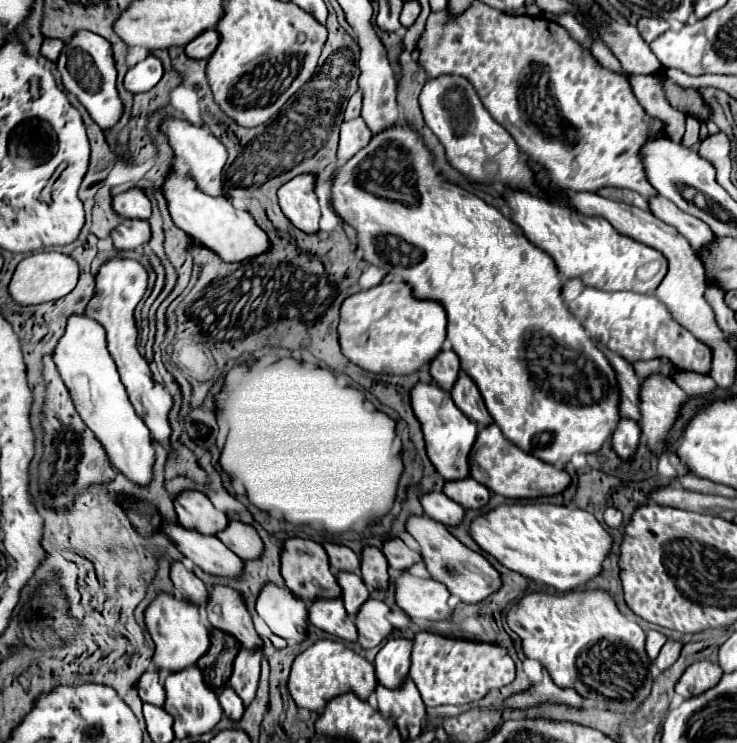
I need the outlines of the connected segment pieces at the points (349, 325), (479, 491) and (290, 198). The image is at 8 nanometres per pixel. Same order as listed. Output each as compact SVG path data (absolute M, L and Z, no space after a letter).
M400 279L380 283L368 291L358 291L344 299L340 307L338 339L342 353L358 367L372 373L406 375L420 369L420 365L430 363L442 351L442 343L446 341L446 311L434 301L418 301L416 297L412 297L410 287Z
M472 477L446 481L444 483L444 493L452 501L456 501L458 505L462 505L466 509L480 509L490 499L490 491L484 485L480 485L478 481L474 481Z
M294 177L278 189L278 203L286 219L300 231L318 233L320 203L314 193L316 177Z

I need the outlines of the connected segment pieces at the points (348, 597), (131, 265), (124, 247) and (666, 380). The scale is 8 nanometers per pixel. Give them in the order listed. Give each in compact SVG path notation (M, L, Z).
M338 573L336 579L338 579L338 585L342 589L344 609L348 611L348 617L354 619L360 605L370 597L370 591L366 589L362 577L358 577L354 573Z
M112 259L100 267L96 281L96 293L86 309L86 317L98 321L106 329L108 337L108 351L112 359L116 361L120 379L128 391L130 403L134 405L136 413L142 415L146 427L150 429L152 437L156 441L168 441L170 437L170 425L168 425L168 411L172 407L172 397L164 389L164 385L154 383L146 359L138 353L136 339L138 339L138 329L134 321L134 307L142 299L146 285L148 285L148 275L146 269L134 261L134 259Z
M124 219L112 233L112 243L116 251L132 251L144 245L150 239L150 225L148 221L128 221Z
M648 375L642 383L640 383L640 431L642 431L642 437L648 439L648 447L654 449L654 453L668 453L668 459L670 463L676 467L676 471L680 475L686 473L686 467L682 465L682 461L678 461L678 457L674 457L674 449L664 449L664 437L670 433L672 429L672 423L678 419L678 411L680 411L680 405L686 401L686 393L676 385L676 381L672 377L666 377L666 375Z

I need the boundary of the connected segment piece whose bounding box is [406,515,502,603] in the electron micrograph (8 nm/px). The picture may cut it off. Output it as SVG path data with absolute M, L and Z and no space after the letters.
M412 515L406 521L406 531L418 541L420 555L422 555L422 559L426 563L426 569L428 569L430 577L434 581L440 581L442 585L446 585L448 591L452 595L456 595L460 601L480 603L482 599L486 599L488 595L498 591L498 587L502 585L500 573L482 555L470 551L456 537L452 537L442 523L430 519L426 515L422 515L422 517Z

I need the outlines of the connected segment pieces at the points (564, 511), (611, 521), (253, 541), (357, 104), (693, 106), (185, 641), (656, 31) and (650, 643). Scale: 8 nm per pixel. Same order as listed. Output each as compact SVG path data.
M514 503L490 509L472 519L470 537L506 569L550 585L560 593L572 591L598 575L612 545L608 531L592 513L548 503Z
M606 509L604 511L604 523L608 529L614 529L614 527L620 527L622 523L622 513L618 509Z
M230 521L224 531L216 533L216 537L244 561L262 553L262 539L258 537L256 529L242 521Z
M354 93L350 99L348 99L348 105L346 105L346 119L354 119L360 115L360 107L362 107L362 95L360 93Z
M664 79L664 87L666 87L666 95L668 95L672 107L676 107L676 109L680 109L684 113L696 113L704 121L708 119L710 109L704 105L704 101L702 101L698 91L682 89L682 87L674 85L674 83L670 83L668 79Z
M158 593L144 611L144 623L156 645L152 661L154 661L154 667L160 671L166 671L166 673L182 671L190 665L196 665L196 661L208 651L210 629L204 623L202 607L198 607L196 603L178 599L170 593Z
M642 17L638 21L638 31L646 43L652 43L656 37L660 37L664 31L668 31L668 27L670 25L660 17Z
M648 631L646 633L646 653L652 661L658 657L658 653L666 641L668 641L668 637L662 635L660 631Z

